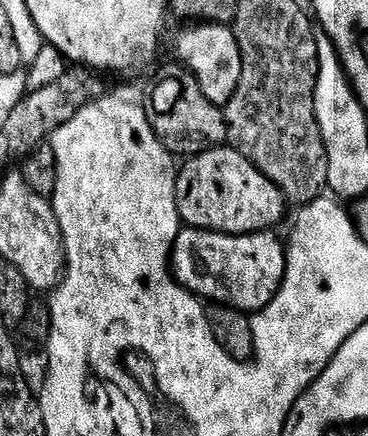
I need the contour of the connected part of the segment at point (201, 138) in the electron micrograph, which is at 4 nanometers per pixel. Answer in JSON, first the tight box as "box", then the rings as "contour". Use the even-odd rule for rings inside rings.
{"box":[147,66,229,158],"contour":[[[177,66],[170,76],[165,76],[153,88],[153,93],[149,96],[147,103],[149,121],[159,142],[163,144],[166,150],[173,153],[177,158],[192,158],[200,152],[210,152],[212,148],[222,147],[229,139],[229,125],[225,122],[224,111],[218,105],[212,104],[211,101],[203,94],[197,80],[192,76],[189,69],[184,66]]]}

